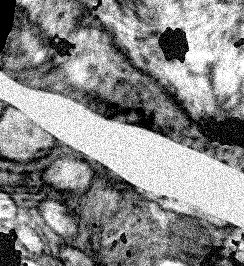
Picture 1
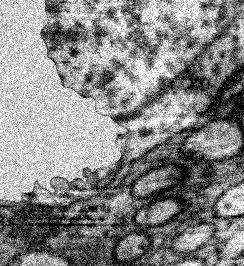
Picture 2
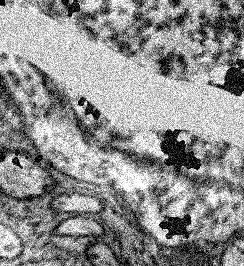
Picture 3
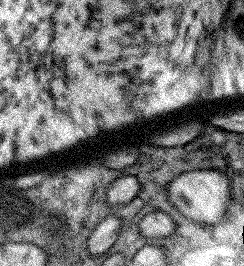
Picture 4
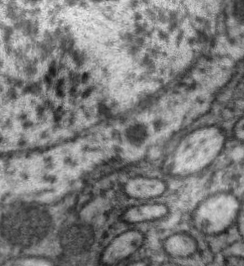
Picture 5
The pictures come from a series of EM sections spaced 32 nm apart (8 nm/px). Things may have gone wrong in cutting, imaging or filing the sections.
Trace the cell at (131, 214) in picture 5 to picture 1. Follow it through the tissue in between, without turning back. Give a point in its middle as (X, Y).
(52, 214)

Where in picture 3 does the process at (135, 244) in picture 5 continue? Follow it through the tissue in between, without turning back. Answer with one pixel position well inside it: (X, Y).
(104, 258)

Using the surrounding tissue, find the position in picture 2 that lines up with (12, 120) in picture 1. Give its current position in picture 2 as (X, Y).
(229, 129)

